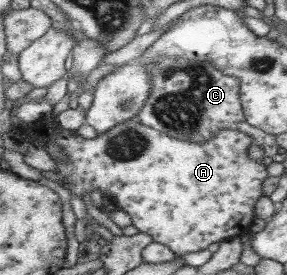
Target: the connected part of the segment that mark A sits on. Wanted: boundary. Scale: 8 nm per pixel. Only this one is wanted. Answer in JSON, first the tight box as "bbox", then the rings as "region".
{"bbox":[19,116,268,256],"region":[[[139,116],[92,139],[64,128],[55,118],[44,119],[34,126],[26,125],[28,128],[19,137],[21,141],[26,142],[26,136],[29,142],[36,141],[44,147],[56,144],[70,157],[70,162],[57,164],[57,172],[67,180],[64,187],[71,188],[71,192],[80,197],[99,189],[103,194],[117,199],[119,208],[132,215],[142,235],[152,236],[154,241],[169,246],[178,256],[203,251],[209,244],[243,236],[255,219],[254,205],[263,195],[262,182],[268,174],[260,160],[252,160],[248,156],[253,138],[238,129],[223,128],[210,140],[200,144],[182,140],[181,137],[166,136],[157,128],[144,124]]]}

